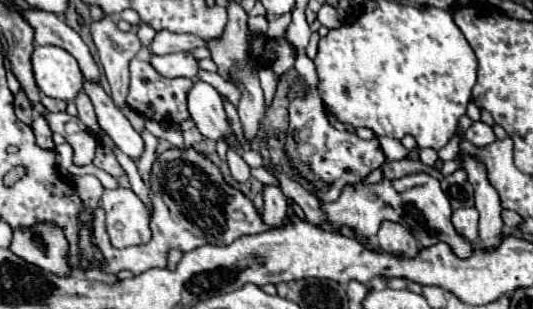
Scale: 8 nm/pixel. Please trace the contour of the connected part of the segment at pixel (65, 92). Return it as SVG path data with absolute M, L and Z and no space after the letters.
M36 45L32 53L32 73L38 89L46 97L72 101L82 91L82 71L76 59L54 45Z

